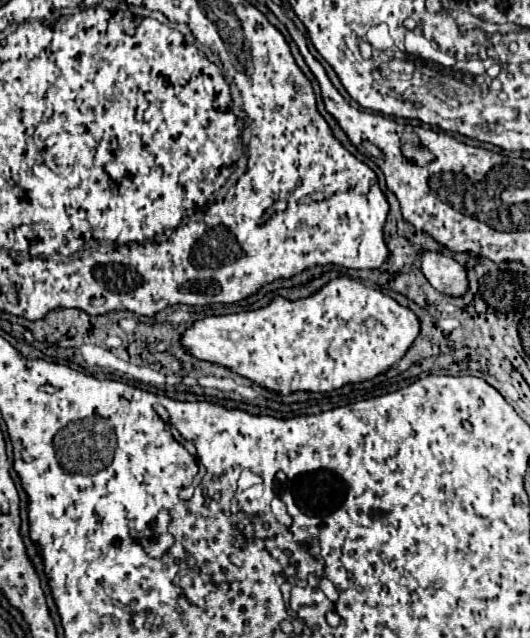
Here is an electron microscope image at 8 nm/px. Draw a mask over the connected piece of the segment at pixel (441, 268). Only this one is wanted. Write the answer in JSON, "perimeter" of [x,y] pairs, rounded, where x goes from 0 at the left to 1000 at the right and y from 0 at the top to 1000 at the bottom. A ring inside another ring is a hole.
{"perimeter":[[[796,393],[792,425],[811,440],[819,453],[838,462],[875,462],[883,453],[879,422],[849,400],[830,400],[826,393]]]}

